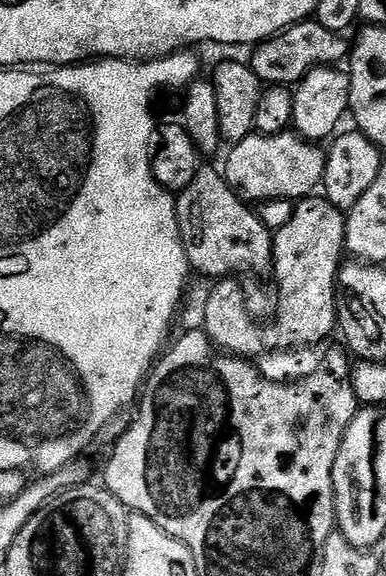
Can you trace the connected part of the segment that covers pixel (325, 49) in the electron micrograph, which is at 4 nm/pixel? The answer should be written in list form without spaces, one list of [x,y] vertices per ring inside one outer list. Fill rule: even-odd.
[[[314,20],[296,22],[282,34],[259,43],[251,51],[250,65],[260,77],[261,83],[268,86],[295,87],[305,78],[315,66],[336,66],[349,57],[350,42],[344,34],[330,32],[330,28],[322,28]]]

